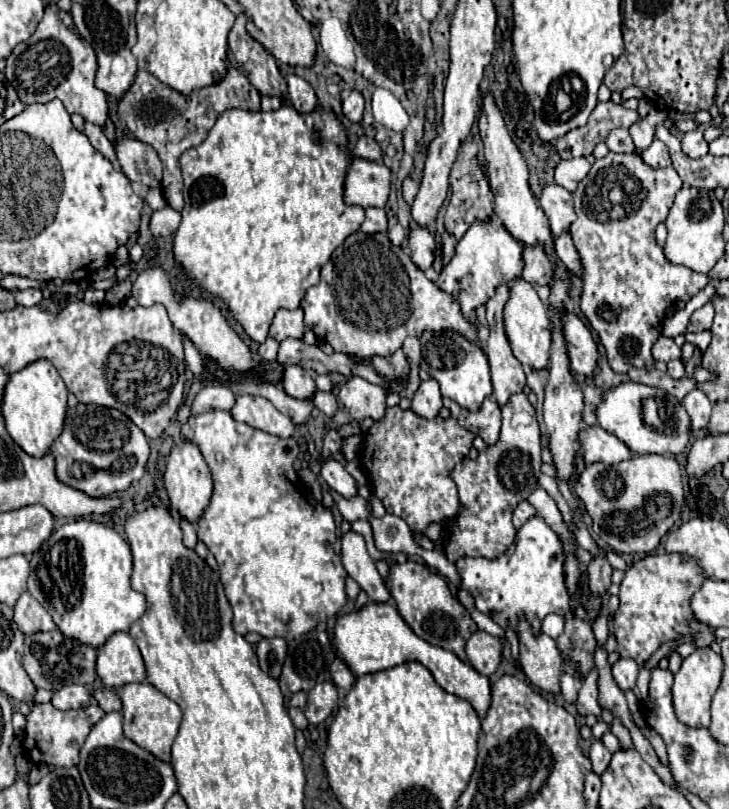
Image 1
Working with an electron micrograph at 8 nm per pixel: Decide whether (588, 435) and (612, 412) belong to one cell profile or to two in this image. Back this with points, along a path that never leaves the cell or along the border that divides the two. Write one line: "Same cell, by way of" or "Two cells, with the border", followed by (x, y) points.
Two cells, with the border (598, 425), (603, 430), (609, 432), (609, 434), (613, 434), (613, 436), (621, 440), (634, 455)

